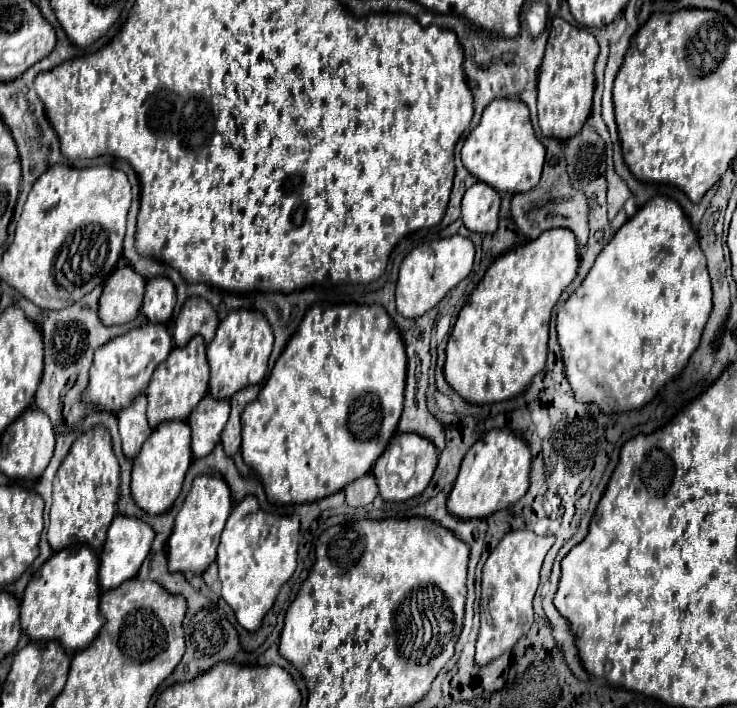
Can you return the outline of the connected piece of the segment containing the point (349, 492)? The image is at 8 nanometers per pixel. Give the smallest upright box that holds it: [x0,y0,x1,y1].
[344,474,378,508]

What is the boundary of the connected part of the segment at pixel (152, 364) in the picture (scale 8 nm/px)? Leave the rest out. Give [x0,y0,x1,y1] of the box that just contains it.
[84,324,172,412]

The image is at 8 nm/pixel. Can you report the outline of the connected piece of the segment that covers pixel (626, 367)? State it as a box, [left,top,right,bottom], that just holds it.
[556,196,712,414]

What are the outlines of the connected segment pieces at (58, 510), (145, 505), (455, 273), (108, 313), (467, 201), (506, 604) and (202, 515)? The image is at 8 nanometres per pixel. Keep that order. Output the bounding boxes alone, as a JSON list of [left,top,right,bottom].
[[46,426,120,552],[132,420,192,514],[396,236,474,318],[100,266,146,326],[462,182,500,234],[476,530,554,664],[168,474,232,574]]

